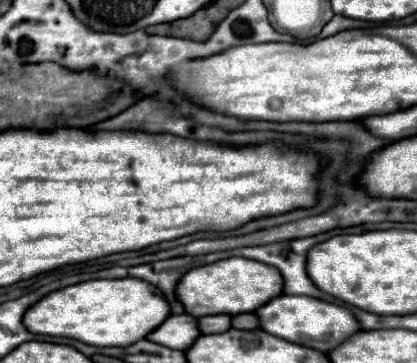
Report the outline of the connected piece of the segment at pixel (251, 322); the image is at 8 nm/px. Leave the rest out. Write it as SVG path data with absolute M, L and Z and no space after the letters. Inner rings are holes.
M247 313L247 315L233 315L231 317L231 327L235 329L257 329L259 327L259 319L255 313Z

